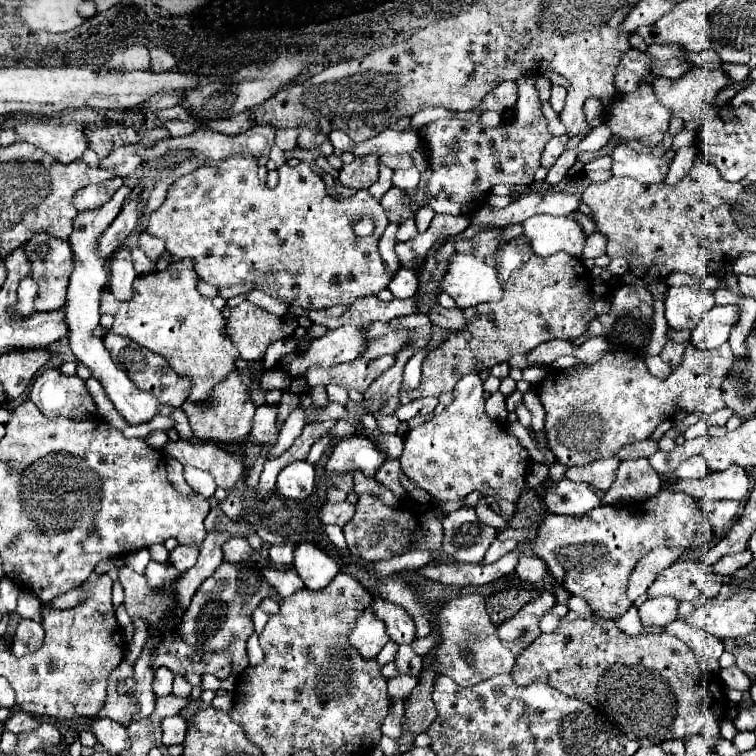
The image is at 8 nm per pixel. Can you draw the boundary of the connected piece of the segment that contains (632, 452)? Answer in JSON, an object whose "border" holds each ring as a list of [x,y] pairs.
{"border":[[[642,440],[642,442],[634,442],[634,444],[622,446],[614,456],[622,462],[622,460],[628,460],[628,458],[648,458],[648,456],[652,456],[656,450],[658,450],[656,442],[652,442],[652,440]]]}

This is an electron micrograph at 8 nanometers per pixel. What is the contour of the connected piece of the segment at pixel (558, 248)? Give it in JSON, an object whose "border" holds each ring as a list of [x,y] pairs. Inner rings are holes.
{"border":[[[538,214],[526,220],[522,236],[538,256],[550,256],[556,252],[580,256],[586,242],[582,228],[572,218],[550,214]]]}

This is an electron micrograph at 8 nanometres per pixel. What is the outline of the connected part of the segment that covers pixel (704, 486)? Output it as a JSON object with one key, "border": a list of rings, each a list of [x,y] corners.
{"border":[[[736,464],[722,472],[708,472],[698,480],[682,480],[668,486],[674,492],[684,492],[696,500],[746,500],[750,480],[744,468]]]}

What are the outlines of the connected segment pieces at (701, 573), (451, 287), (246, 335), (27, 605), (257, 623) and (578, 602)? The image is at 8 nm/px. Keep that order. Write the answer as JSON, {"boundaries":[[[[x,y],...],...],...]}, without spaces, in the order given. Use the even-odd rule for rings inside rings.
{"boundaries":[[[[698,560],[674,562],[666,568],[648,588],[648,596],[672,596],[676,600],[688,600],[694,606],[704,604],[708,598],[718,596],[722,576]]],[[[454,254],[448,262],[444,292],[448,292],[458,308],[470,308],[482,302],[492,302],[502,296],[498,268],[488,266],[470,254]]],[[[248,300],[230,308],[228,332],[230,340],[246,360],[264,358],[266,346],[274,340],[286,340],[288,334],[282,330],[284,320]]],[[[22,590],[22,592],[20,592],[16,612],[18,612],[22,618],[30,618],[30,620],[34,620],[34,622],[40,622],[40,620],[42,620],[40,600],[38,600],[38,596],[34,596],[30,590]]],[[[260,606],[254,610],[254,614],[252,614],[252,622],[254,622],[254,628],[256,628],[256,632],[258,632],[258,634],[264,630],[264,626],[266,626],[268,618],[270,618],[270,614],[268,614],[268,612],[264,612]]],[[[572,596],[572,598],[570,598],[566,604],[568,604],[568,608],[570,608],[570,610],[578,612],[580,616],[588,616],[588,614],[592,612],[592,610],[590,610],[590,606],[588,606],[588,604],[586,604],[582,598],[578,598],[578,596]]]]}

